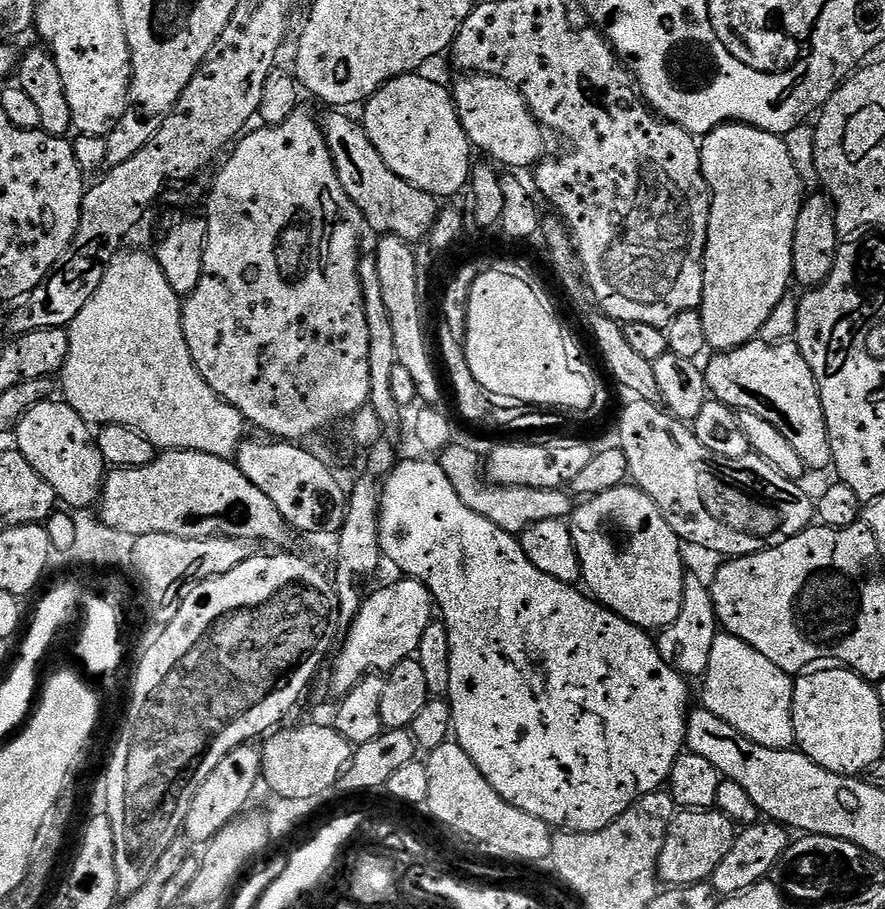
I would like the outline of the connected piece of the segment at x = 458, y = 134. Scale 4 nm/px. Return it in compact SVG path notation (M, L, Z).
M409 74L393 76L388 83L382 85L363 105L362 123L370 142L382 154L386 166L394 170L406 182L426 190L437 198L456 196L465 191L474 167L474 149L468 141L466 130L458 118L456 101L452 99L451 91L432 80L427 80L424 74Z

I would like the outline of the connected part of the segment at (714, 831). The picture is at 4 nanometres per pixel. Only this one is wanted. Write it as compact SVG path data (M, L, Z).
M715 808L680 810L666 830L666 842L662 842L662 854L658 854L659 883L674 888L685 888L691 884L703 884L711 881L718 862L730 854L738 835L738 826L726 814Z

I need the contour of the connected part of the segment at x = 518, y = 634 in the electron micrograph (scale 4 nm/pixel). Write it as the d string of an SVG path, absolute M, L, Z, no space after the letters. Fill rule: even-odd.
M424 458L428 460L404 460L401 459L396 467L384 477L384 493L380 499L380 551L383 559L388 560L392 564L396 564L397 573L403 574L405 577L422 582L429 590L432 591L432 599L435 607L442 615L443 624L448 627L450 634L450 690L446 697L452 706L452 731L454 733L455 743L462 746L462 750L466 750L466 754L470 754L470 758L474 762L474 766L478 766L478 770L482 770L482 778L486 778L486 782L490 782L490 786L494 786L494 790L498 790L498 794L502 798L506 798L506 802L510 802L510 806L518 806L518 810L526 810L526 814L534 814L534 818L542 818L542 822L546 822L553 829L563 830L565 832L597 832L606 826L610 826L610 822L614 822L621 814L628 809L641 796L650 794L651 792L661 791L665 787L668 775L672 772L674 762L678 759L681 752L685 751L686 741L688 739L688 714L690 711L690 703L688 704L688 684L689 681L681 676L679 672L675 672L671 666L660 657L660 652L656 649L656 640L653 639L645 629L634 626L630 621L624 620L616 612L611 612L609 608L597 602L591 595L585 594L579 587L567 584L566 582L558 582L558 578L550 578L550 574L542 574L542 570L538 570L538 566L534 566L534 562L530 562L530 558L526 558L526 554L522 550L519 539L513 533L502 530L498 526L494 526L494 522L490 522L486 518L482 518L482 514L476 514L474 510L470 510L470 506L466 506L466 502L462 502L462 498L458 498L458 490L454 490L454 486L450 486L450 478L446 478L446 470L442 470L439 462L432 458Z

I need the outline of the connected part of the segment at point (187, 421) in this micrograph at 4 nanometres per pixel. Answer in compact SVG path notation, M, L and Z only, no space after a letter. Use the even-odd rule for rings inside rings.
M129 250L121 251L120 255L112 261L111 266L106 270L106 278L102 278L102 286L98 286L98 290L94 290L94 298L90 298L90 302L86 302L82 314L78 314L78 318L74 318L74 322L67 327L71 342L70 354L66 358L62 369L62 377L64 376L63 399L77 414L83 416L85 420L91 422L93 425L121 424L122 426L130 426L134 430L146 434L146 438L150 438L150 442L154 442L154 446L157 450L194 450L202 454L214 454L215 456L222 456L225 458L235 457L236 453L240 451L241 444L243 444L246 439L246 433L244 433L246 421L244 416L233 404L227 404L227 402L204 381L202 374L194 366L194 358L186 346L181 297L177 296L175 290L170 286L170 282L166 278L162 266L157 262L155 255L153 255L151 251L128 251Z

